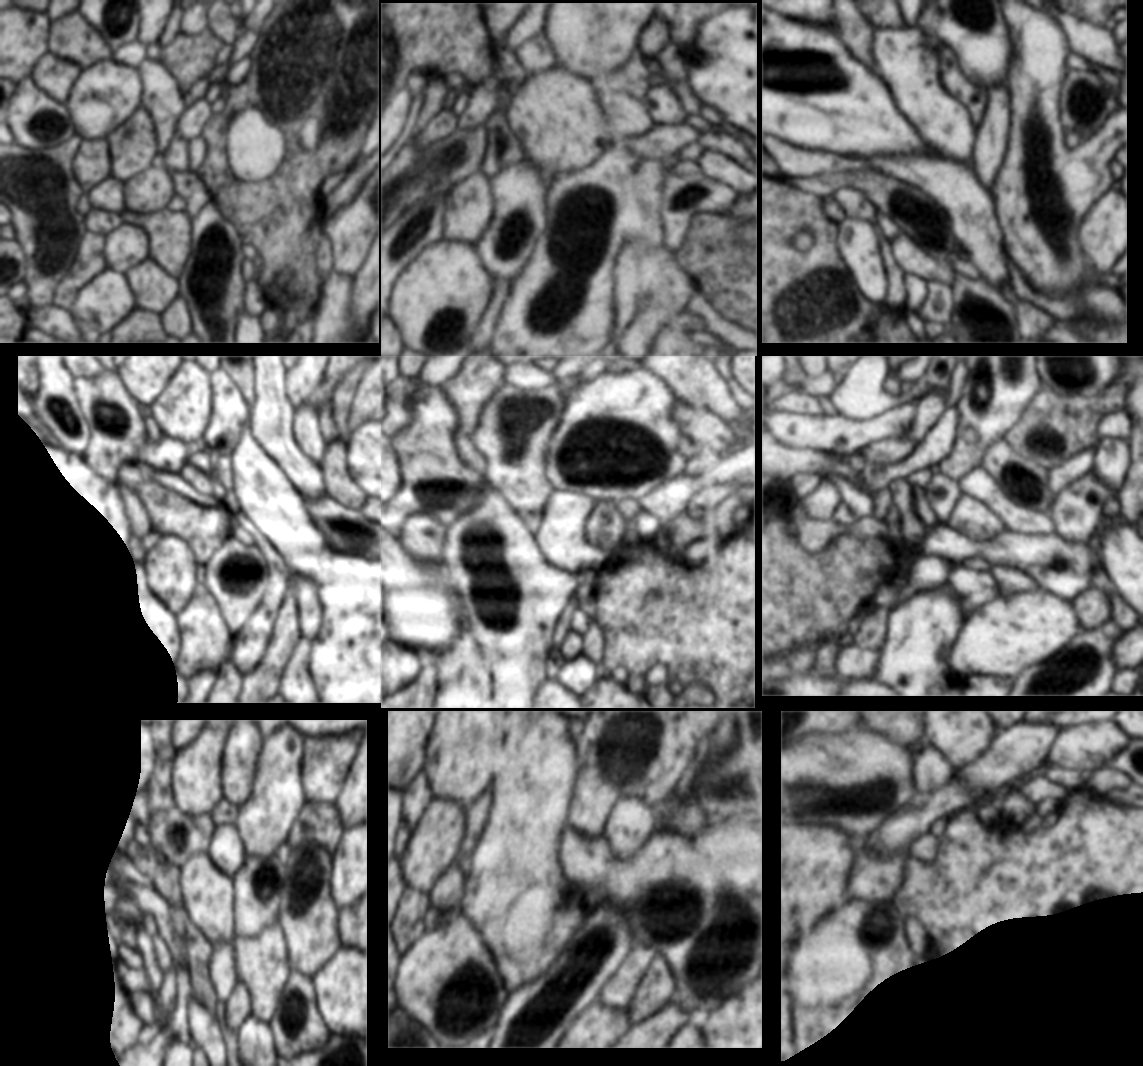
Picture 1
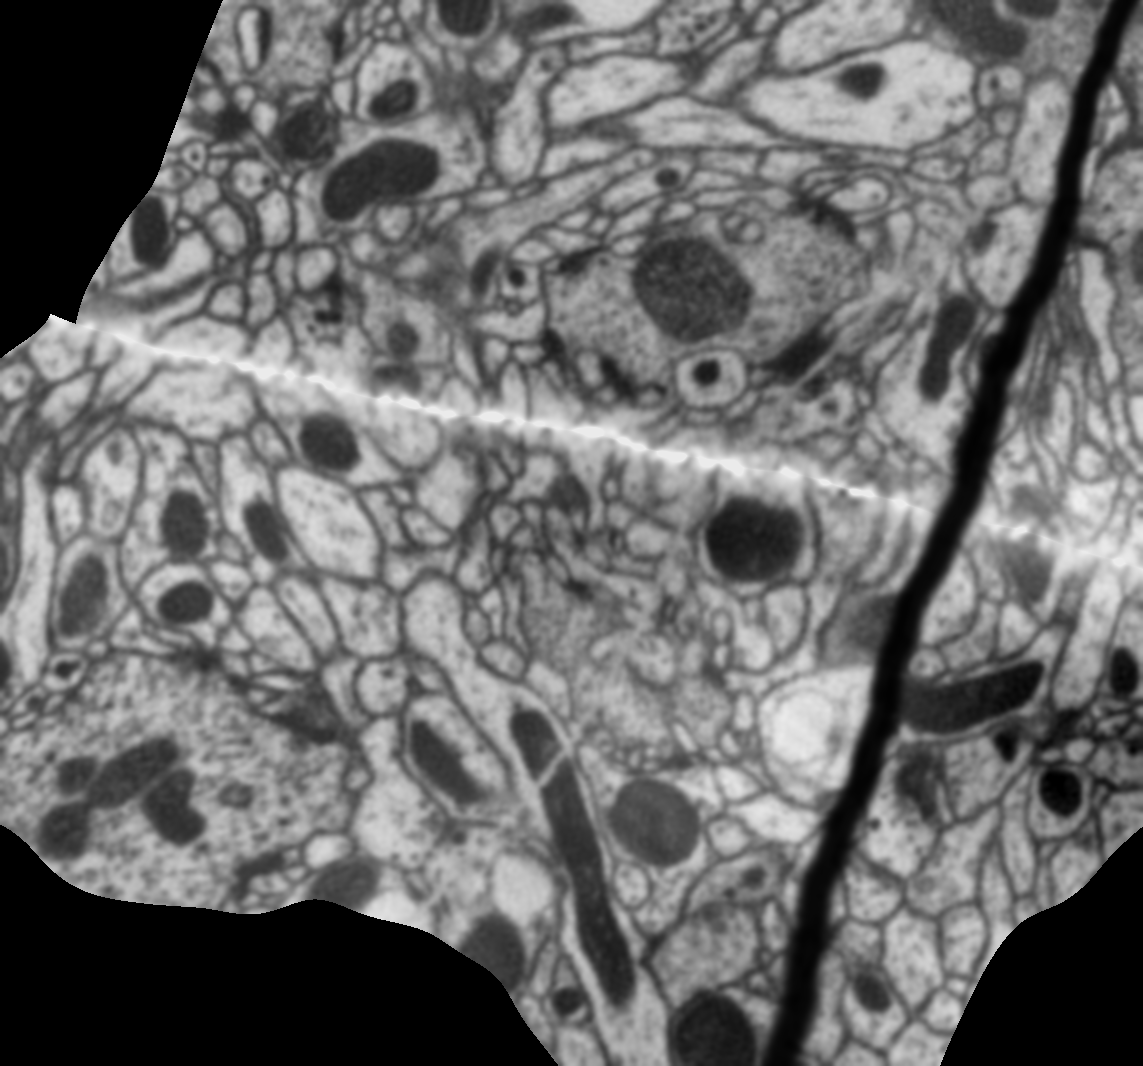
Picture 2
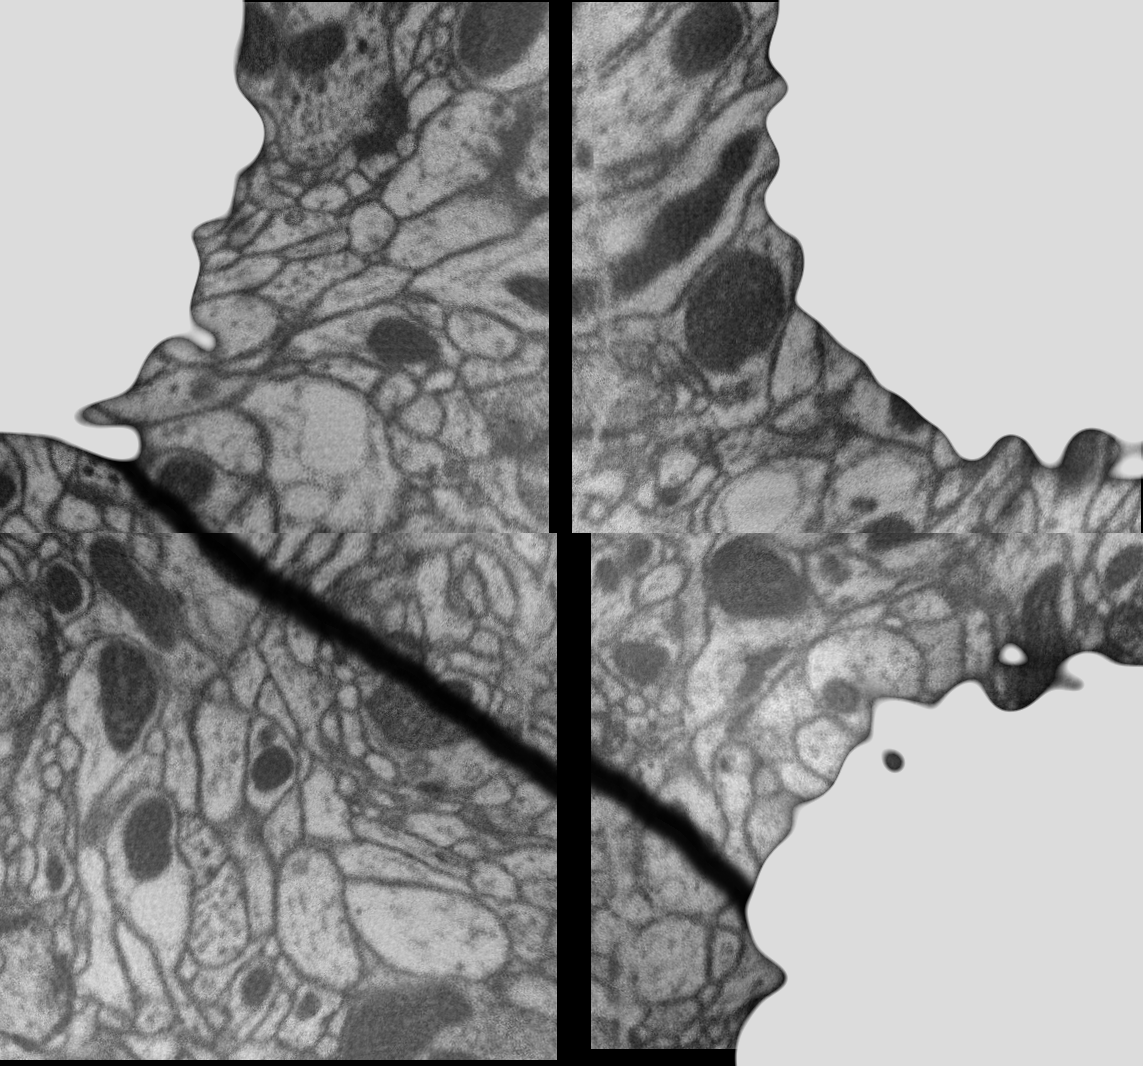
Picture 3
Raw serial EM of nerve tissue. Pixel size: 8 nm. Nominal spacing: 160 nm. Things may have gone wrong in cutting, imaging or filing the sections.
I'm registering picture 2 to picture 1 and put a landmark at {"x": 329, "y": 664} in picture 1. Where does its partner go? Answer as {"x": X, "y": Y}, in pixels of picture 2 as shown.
{"x": 931, "y": 844}

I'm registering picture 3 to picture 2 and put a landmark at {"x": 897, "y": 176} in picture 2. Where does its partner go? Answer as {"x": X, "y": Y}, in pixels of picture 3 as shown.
{"x": 485, "y": 872}

